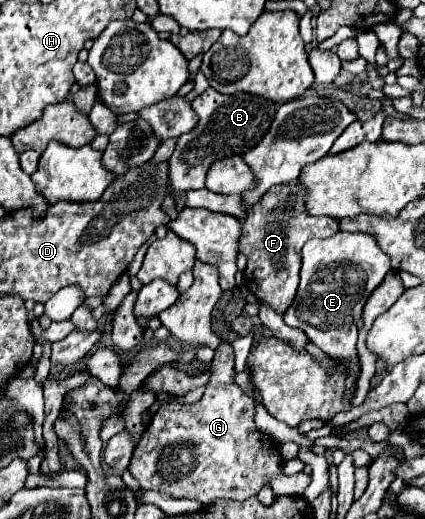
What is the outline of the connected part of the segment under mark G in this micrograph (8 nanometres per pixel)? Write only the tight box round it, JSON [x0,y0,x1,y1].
[129,343,309,501]

